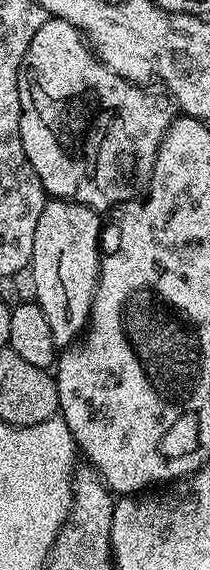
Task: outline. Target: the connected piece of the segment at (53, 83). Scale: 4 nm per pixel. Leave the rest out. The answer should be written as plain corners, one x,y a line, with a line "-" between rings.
47,17
44,25
40,25
40,29
36,29
36,37
32,37
32,41
28,45
28,53
24,53
24,61
20,65
18,88
20,89
20,141
24,145
24,153
32,165
36,177
40,177
42,188
46,190
47,196
56,199
71,199
73,203
83,203
85,207
90,207
93,211
105,213
109,207
114,207
117,203
129,204
135,198
133,195
141,187
143,190
149,184
158,146
164,133
170,128
170,120
175,118
175,108
165,94
162,94
163,96
153,95
152,92
146,91
150,89
145,86
130,83
124,77
112,73
112,69
108,69
99,61
82,32
76,30
72,25
68,25
68,21

